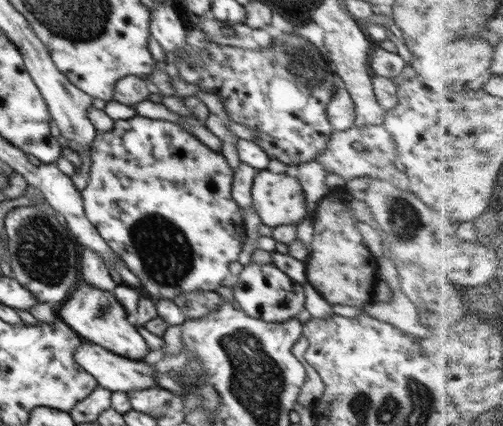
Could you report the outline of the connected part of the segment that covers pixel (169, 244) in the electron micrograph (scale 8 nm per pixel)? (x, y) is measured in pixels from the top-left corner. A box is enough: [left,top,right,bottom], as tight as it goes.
[80,115,246,301]

